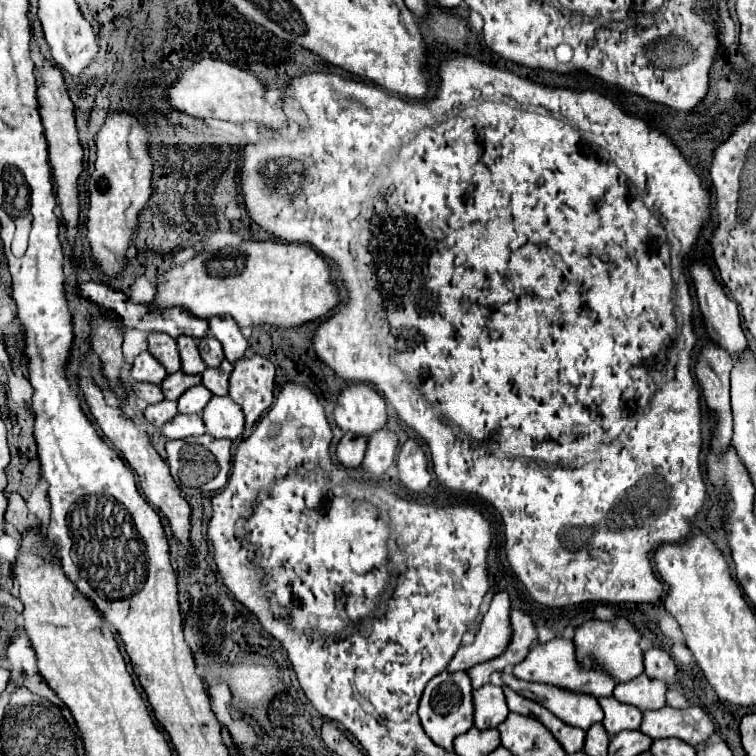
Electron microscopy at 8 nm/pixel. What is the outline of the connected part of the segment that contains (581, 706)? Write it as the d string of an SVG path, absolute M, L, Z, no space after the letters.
M503 672L503 684L507 684L511 690L519 692L525 698L539 702L569 726L589 730L589 726L603 720L603 710L595 696L569 692L565 688L539 682L525 682L511 672Z

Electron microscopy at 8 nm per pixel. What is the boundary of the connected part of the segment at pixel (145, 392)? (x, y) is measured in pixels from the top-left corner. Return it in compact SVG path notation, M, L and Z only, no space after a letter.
M133 382L131 388L133 388L133 392L135 392L139 398L147 400L147 404L157 404L157 402L165 400L165 396L163 396L163 392L161 392L161 386L157 386L157 384Z

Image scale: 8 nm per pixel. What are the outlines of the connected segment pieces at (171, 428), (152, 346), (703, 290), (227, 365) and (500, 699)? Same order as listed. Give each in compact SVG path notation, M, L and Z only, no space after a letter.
M177 414L175 420L169 420L161 428L161 434L167 436L167 440L199 436L199 434L205 434L205 432L207 432L207 428L205 428L203 418L199 414Z
M163 332L149 334L149 352L165 366L169 374L181 370L181 360L179 360L175 338L171 338L169 334L163 334Z
M693 262L689 266L689 274L691 274L693 282L695 282L695 290L697 290L697 298L699 298L699 308L701 308L705 326L707 326L707 336L711 338L711 342L715 342L717 346L727 350L727 354L731 358L739 358L741 352L745 352L745 348L747 348L747 340L745 340L745 334L741 330L741 320L739 320L737 304L725 296L723 288L715 282L711 270L705 264Z
M223 360L219 368L207 368L203 372L203 386L217 396L227 396L231 372L233 372L233 364L229 360Z
M483 684L483 688L473 690L473 704L477 728L495 728L509 714L503 690L493 684Z

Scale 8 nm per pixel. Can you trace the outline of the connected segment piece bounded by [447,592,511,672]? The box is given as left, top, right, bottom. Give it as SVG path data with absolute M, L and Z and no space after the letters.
M497 592L489 604L489 610L483 614L479 622L479 630L475 636L475 642L471 646L461 646L455 656L451 658L447 670L449 672L459 672L459 670L469 670L471 666L491 660L499 656L509 644L511 636L511 626L509 626L509 594L507 592Z

